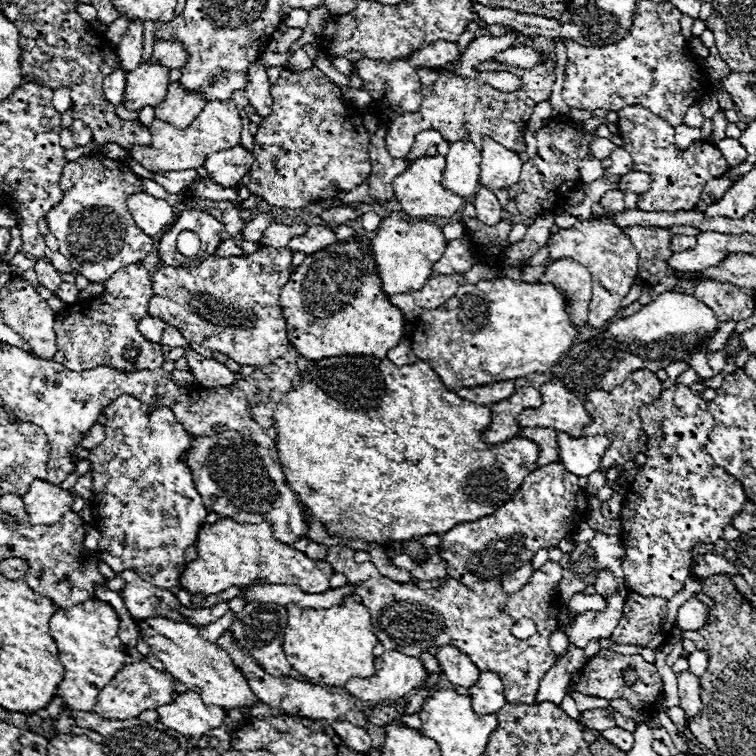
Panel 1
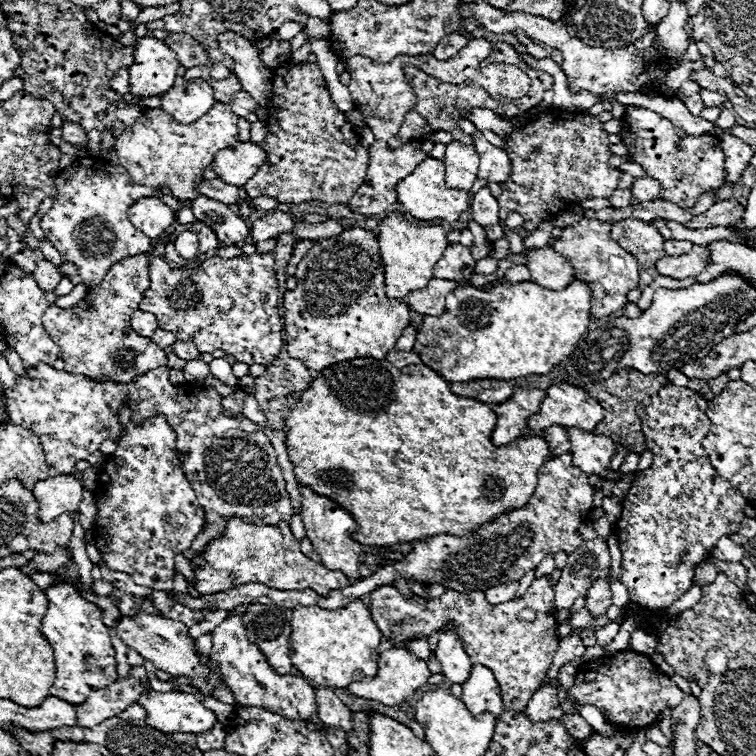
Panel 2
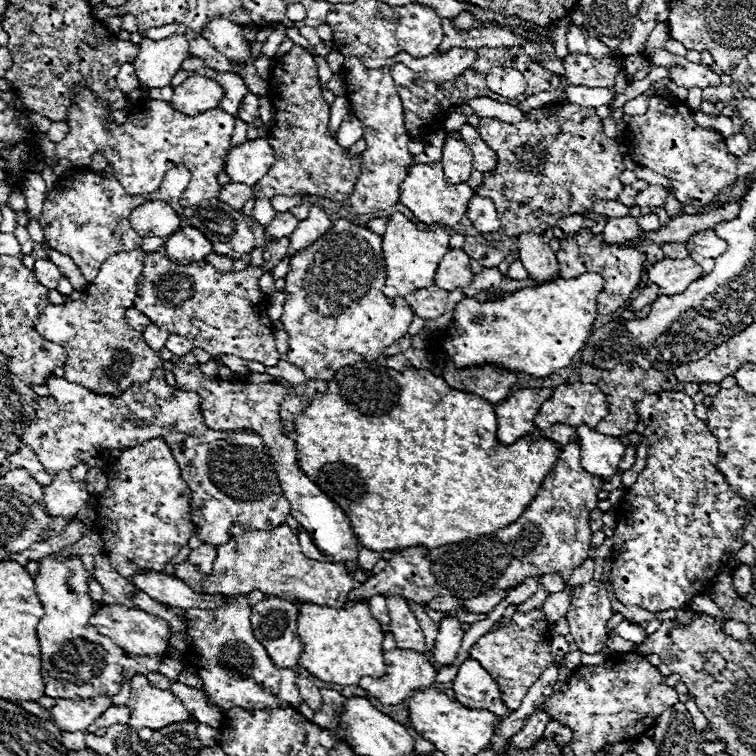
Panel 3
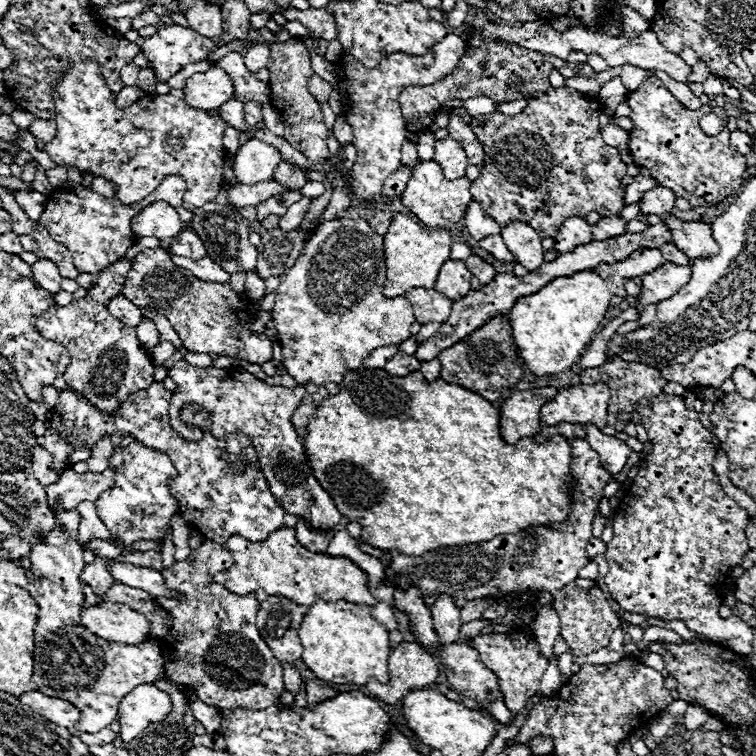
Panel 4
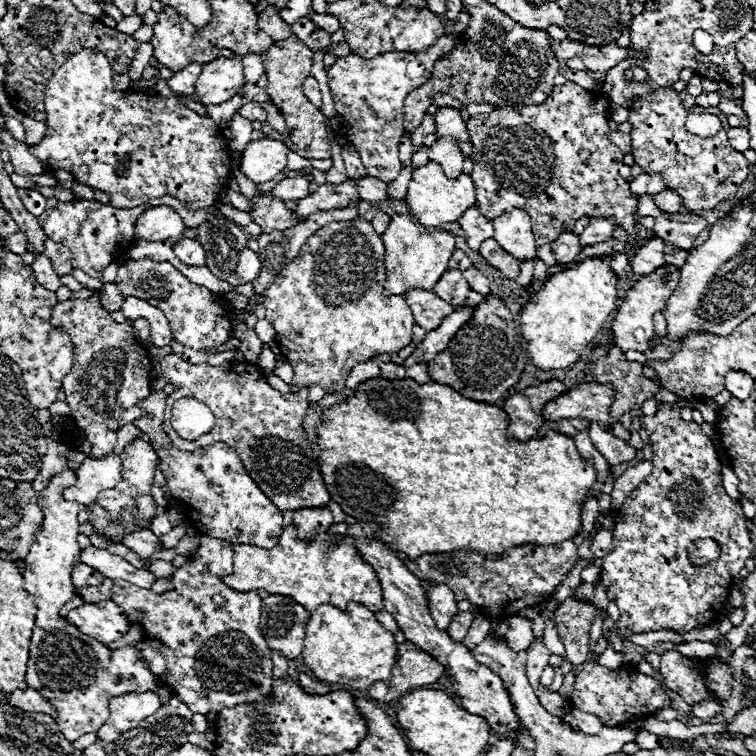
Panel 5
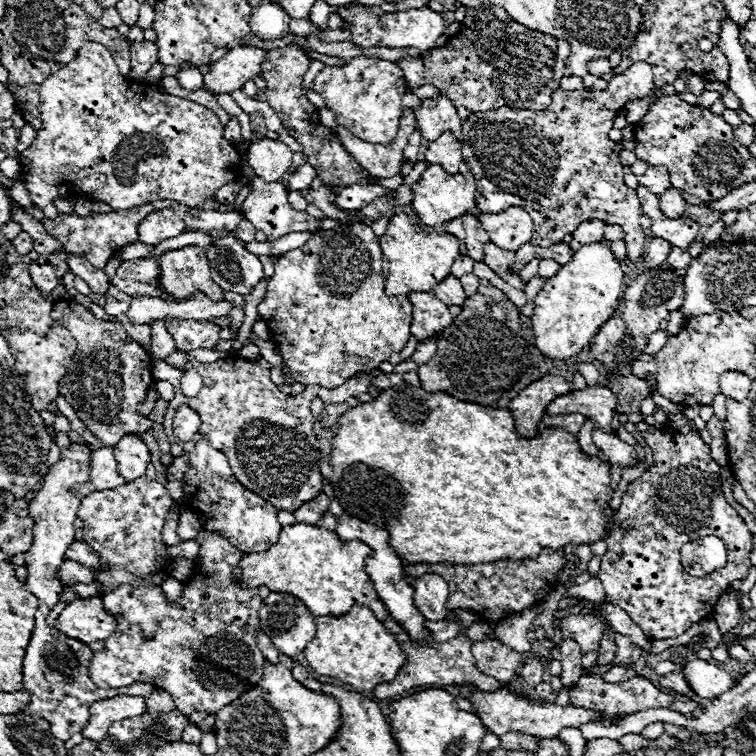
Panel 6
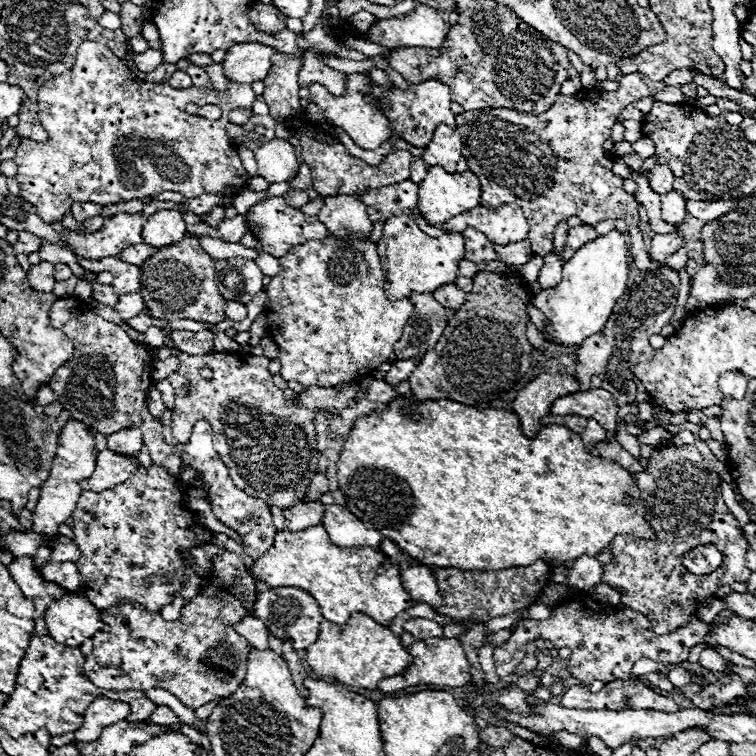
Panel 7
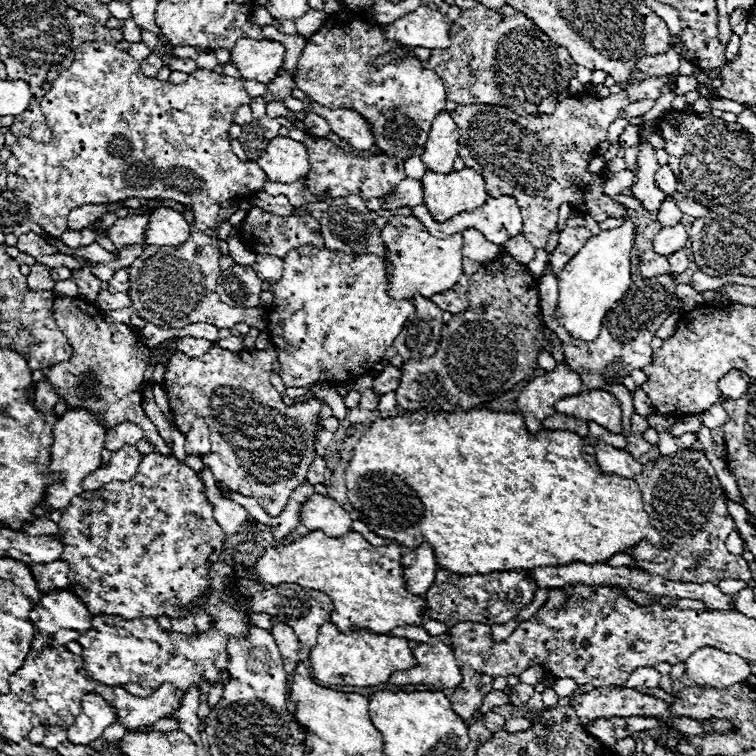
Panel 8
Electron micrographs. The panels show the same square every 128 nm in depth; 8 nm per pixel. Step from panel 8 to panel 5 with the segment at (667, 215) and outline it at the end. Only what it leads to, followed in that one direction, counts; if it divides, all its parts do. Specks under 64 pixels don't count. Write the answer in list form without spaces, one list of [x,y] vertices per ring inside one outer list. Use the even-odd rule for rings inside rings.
[[[662,190],[660,194],[654,194],[652,198],[654,198],[656,206],[660,210],[666,210],[668,214],[676,214],[676,212],[682,212],[684,210],[682,198],[674,190]]]

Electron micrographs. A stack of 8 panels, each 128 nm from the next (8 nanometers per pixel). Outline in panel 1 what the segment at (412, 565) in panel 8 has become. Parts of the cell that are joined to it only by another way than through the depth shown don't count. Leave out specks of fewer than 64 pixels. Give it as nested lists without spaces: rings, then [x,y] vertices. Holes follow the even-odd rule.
[[[440,646],[436,658],[438,658],[438,664],[440,664],[442,672],[446,674],[446,678],[454,686],[470,688],[470,686],[474,686],[478,682],[480,670],[456,646]]]

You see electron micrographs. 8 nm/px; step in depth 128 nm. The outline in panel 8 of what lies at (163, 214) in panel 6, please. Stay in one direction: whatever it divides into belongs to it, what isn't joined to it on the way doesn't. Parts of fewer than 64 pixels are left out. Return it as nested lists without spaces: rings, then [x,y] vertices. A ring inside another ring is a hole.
[[[160,206],[152,210],[148,230],[146,230],[146,244],[154,246],[180,246],[190,236],[190,224],[184,216],[172,208]]]

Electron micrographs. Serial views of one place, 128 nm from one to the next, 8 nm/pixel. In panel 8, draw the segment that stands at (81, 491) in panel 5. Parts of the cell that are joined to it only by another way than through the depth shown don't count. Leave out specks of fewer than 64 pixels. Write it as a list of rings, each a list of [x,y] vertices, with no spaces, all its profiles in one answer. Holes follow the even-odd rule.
[[[122,446],[120,450],[112,452],[112,458],[106,466],[100,466],[98,470],[94,470],[92,474],[88,474],[82,480],[82,488],[98,490],[98,488],[102,488],[102,484],[108,484],[114,480],[126,482],[128,478],[132,478],[136,474],[140,460],[142,460],[142,456],[136,446]]]

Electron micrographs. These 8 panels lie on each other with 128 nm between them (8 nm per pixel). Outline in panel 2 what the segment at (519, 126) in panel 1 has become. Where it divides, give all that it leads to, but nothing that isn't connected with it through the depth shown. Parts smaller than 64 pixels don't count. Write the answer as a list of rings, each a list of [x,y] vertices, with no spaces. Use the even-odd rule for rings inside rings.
[[[500,42],[500,44],[494,44],[494,50],[492,50],[492,56],[486,58],[482,64],[492,64],[492,62],[506,62],[506,64],[514,64],[518,66],[520,70],[524,70],[530,80],[532,80],[532,86],[530,86],[530,92],[522,98],[516,98],[516,100],[508,100],[508,98],[502,98],[502,96],[490,96],[480,84],[474,84],[474,82],[464,82],[460,86],[456,84],[446,84],[446,82],[440,82],[428,74],[424,74],[422,70],[416,70],[416,66],[406,66],[404,72],[406,72],[406,78],[412,82],[414,90],[416,90],[416,96],[418,96],[418,104],[416,108],[404,118],[402,126],[400,126],[400,134],[396,134],[396,138],[390,138],[390,146],[392,148],[400,148],[402,144],[406,142],[418,142],[418,140],[424,140],[424,136],[428,134],[434,134],[438,130],[444,130],[444,132],[450,132],[454,140],[460,140],[460,142],[468,142],[472,144],[472,136],[470,134],[464,134],[458,124],[460,118],[468,118],[470,110],[472,108],[490,108],[494,110],[496,114],[500,116],[524,116],[530,108],[534,108],[538,102],[542,102],[542,96],[546,90],[552,88],[554,84],[554,78],[548,74],[548,72],[542,72],[542,70],[534,70],[530,68],[528,64],[524,64],[518,56],[518,52],[506,44],[506,42]],[[468,110],[468,112],[466,112]],[[454,124],[454,126],[450,126]]]

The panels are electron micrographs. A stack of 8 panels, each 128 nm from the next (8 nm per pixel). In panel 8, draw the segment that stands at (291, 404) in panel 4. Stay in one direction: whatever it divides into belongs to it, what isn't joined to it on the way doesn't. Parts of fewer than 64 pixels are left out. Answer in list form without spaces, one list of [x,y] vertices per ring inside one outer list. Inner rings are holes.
[[[216,344],[200,358],[188,358],[186,354],[172,354],[166,364],[164,390],[170,398],[170,408],[176,418],[184,418],[184,426],[178,426],[186,434],[196,418],[204,418],[210,428],[210,454],[204,458],[204,466],[210,468],[218,482],[224,482],[232,492],[258,500],[258,504],[270,516],[278,516],[290,500],[290,494],[306,482],[308,468],[312,464],[316,442],[316,420],[322,404],[316,398],[308,398],[302,406],[286,406],[282,396],[270,384],[270,370],[276,362],[276,350],[240,350],[228,352]]]

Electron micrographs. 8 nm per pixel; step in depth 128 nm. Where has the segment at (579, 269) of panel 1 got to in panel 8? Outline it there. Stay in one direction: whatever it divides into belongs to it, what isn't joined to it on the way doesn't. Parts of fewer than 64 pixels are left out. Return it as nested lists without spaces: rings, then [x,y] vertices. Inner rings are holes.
[[[514,196],[488,198],[488,202],[486,202],[484,206],[476,208],[476,210],[472,210],[472,212],[456,214],[454,218],[450,218],[450,220],[446,220],[446,222],[436,222],[436,220],[430,216],[430,212],[428,212],[428,208],[426,208],[424,204],[414,206],[412,212],[414,212],[414,216],[428,228],[428,232],[430,232],[432,236],[436,236],[436,238],[446,238],[446,236],[452,236],[452,234],[456,234],[456,232],[464,232],[466,228],[476,228],[476,230],[480,230],[480,232],[484,234],[484,238],[488,238],[490,242],[494,242],[494,244],[504,244],[506,240],[522,234],[522,216],[520,216],[520,208],[516,206],[516,198],[514,198]]]

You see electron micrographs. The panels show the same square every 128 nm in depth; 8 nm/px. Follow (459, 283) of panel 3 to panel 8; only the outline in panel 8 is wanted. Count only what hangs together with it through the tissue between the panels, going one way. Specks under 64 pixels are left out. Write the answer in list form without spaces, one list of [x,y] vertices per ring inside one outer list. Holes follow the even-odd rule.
[[[448,290],[446,294],[436,294],[430,298],[436,306],[440,306],[442,310],[450,312],[450,314],[458,314],[458,312],[464,312],[468,310],[468,300],[466,300],[466,294],[458,294],[454,290]]]

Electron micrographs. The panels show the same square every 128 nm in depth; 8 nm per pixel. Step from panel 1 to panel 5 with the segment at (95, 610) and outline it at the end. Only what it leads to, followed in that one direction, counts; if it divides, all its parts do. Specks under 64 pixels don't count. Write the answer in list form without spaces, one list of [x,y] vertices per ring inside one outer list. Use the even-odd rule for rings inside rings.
[[[74,470],[56,474],[50,480],[50,486],[38,492],[38,502],[44,512],[42,530],[36,534],[36,540],[26,554],[24,590],[34,596],[38,606],[36,626],[32,634],[26,682],[40,694],[44,700],[52,702],[58,710],[56,724],[66,740],[74,742],[82,734],[96,732],[110,716],[110,700],[128,692],[146,692],[158,686],[158,678],[148,670],[140,658],[140,648],[136,642],[110,650],[108,646],[80,634],[76,626],[68,622],[66,616],[60,616],[60,608],[74,598],[72,586],[72,568],[80,564],[80,548],[76,542],[78,536],[78,512],[82,506],[78,502],[68,502],[62,498],[62,490],[76,482]]]

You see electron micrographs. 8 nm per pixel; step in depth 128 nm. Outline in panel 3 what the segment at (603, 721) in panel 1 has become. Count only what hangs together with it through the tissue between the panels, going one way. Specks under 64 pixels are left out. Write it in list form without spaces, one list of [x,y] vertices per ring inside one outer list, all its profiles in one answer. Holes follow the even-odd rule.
[[[552,720],[552,722],[546,726],[546,730],[544,730],[544,738],[546,738],[546,736],[552,736],[552,738],[554,738],[556,742],[560,742],[560,744],[570,744],[572,730],[566,728],[566,726],[562,726],[560,722]]]

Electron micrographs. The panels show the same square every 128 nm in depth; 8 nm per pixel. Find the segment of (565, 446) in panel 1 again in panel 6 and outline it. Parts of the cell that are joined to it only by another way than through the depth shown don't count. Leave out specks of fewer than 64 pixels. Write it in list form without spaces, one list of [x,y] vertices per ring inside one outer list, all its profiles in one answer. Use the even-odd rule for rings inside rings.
[[[596,428],[592,432],[592,440],[600,448],[600,452],[604,452],[608,456],[608,460],[612,464],[622,464],[622,466],[636,464],[636,450],[630,444],[622,442],[618,436]]]

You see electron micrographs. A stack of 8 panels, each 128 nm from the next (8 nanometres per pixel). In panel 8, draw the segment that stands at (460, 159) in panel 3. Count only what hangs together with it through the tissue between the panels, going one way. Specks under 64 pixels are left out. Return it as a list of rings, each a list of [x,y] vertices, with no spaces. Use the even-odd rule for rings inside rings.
[[[444,112],[434,118],[424,154],[420,158],[428,170],[448,172],[458,158],[458,146],[458,126],[450,118],[450,114]]]

